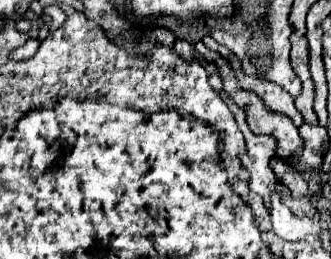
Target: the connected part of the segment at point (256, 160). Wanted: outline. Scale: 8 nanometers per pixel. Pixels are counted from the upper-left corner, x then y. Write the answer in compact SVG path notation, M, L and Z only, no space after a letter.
M234 108L234 116L238 126L242 128L242 134L246 138L246 156L240 156L242 168L250 172L248 186L252 192L260 194L266 200L266 206L270 208L270 194L278 188L278 178L274 170L270 168L270 160L276 156L276 140L272 136L256 136L246 126L246 116L240 108Z

